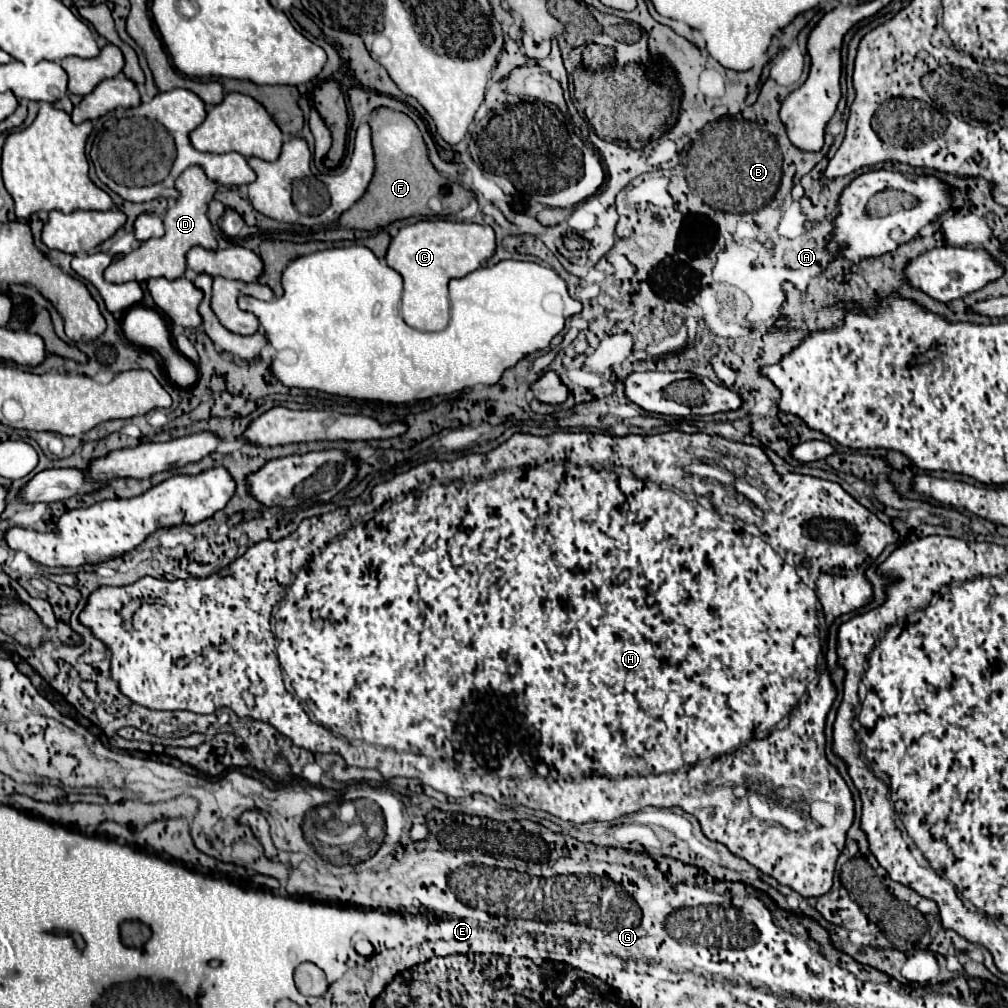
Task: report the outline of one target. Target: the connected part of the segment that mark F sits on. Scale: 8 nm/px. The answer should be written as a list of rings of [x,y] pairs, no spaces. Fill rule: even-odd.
[[[377,108],[369,118],[369,126],[373,132],[375,174],[363,198],[339,216],[339,226],[375,230],[409,216],[431,216],[433,210],[429,208],[429,200],[433,196],[441,198],[445,214],[455,214],[469,204],[473,192],[465,190],[459,184],[451,184],[445,176],[441,176],[435,170],[435,166],[429,162],[427,146],[421,138],[421,132],[407,114],[389,108]],[[443,186],[451,186],[449,196],[441,196]]]

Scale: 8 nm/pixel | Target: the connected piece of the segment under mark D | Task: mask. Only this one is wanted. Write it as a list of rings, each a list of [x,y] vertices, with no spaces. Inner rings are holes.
[[[189,166],[175,182],[175,190],[179,196],[175,198],[175,204],[165,210],[163,214],[163,226],[165,234],[161,238],[149,238],[145,240],[137,250],[125,254],[119,260],[113,260],[109,268],[105,270],[105,280],[113,284],[123,284],[129,280],[135,282],[145,282],[149,278],[167,278],[167,280],[177,280],[183,276],[187,262],[185,254],[193,246],[203,246],[207,250],[217,250],[217,240],[213,236],[211,222],[207,218],[209,202],[213,200],[215,192],[219,190],[219,184],[211,178],[207,178],[205,170],[201,166]]]

